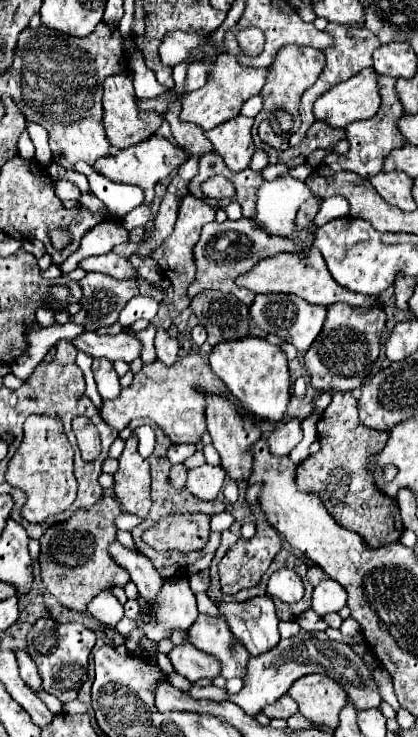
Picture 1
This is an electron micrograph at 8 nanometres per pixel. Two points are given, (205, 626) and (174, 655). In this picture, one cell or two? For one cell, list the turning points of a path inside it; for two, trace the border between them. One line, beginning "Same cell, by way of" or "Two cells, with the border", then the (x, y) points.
Two cells, with the border (188, 641), (195, 648), (211, 654), (211, 656), (220, 660), (220, 675)

